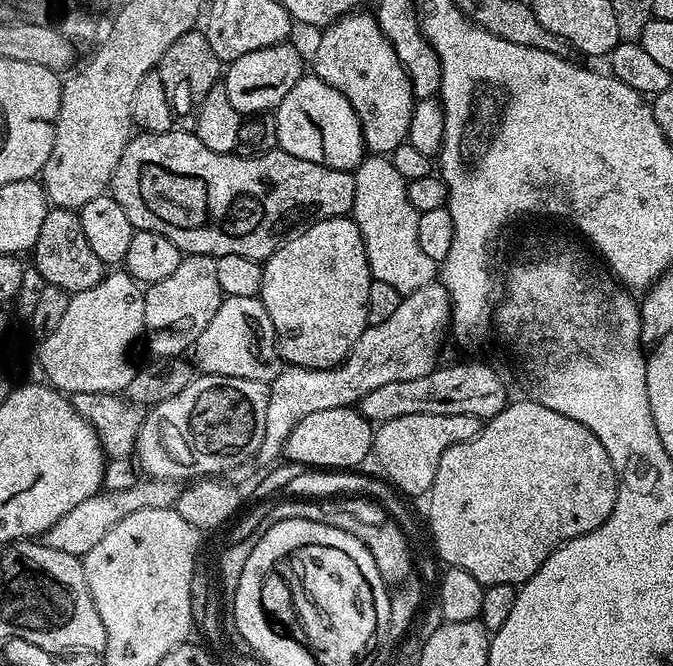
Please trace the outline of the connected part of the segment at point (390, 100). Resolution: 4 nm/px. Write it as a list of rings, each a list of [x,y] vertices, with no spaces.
[[[364,10],[341,16],[321,32],[324,33],[316,44],[316,53],[313,54],[312,60],[310,56],[311,71],[322,82],[326,82],[326,86],[334,86],[334,90],[338,90],[338,94],[342,94],[346,102],[354,106],[354,114],[358,114],[358,122],[362,126],[365,149],[369,153],[392,153],[399,144],[405,143],[408,139],[410,118],[417,102],[416,96],[412,93],[410,78],[402,62],[398,62],[398,54],[394,54],[394,46],[390,46],[386,34],[382,34],[375,15],[368,13],[367,16]]]

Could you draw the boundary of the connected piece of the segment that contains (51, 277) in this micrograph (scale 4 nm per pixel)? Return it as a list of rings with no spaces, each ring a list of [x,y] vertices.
[[[49,207],[38,234],[34,255],[34,266],[38,274],[42,274],[45,283],[61,287],[71,294],[90,290],[90,286],[106,275],[106,265],[98,258],[98,254],[94,254],[94,250],[90,250],[90,242],[86,242],[86,234],[82,234],[80,217],[70,208]]]

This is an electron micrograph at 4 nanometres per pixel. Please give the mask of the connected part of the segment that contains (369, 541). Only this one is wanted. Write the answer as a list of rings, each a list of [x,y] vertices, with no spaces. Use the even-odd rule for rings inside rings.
[[[288,498],[284,500],[285,504],[276,504],[268,512],[266,518],[268,524],[277,524],[290,518],[302,518],[306,522],[322,522],[334,526],[338,530],[346,530],[346,534],[354,534],[370,550],[374,558],[374,566],[378,566],[378,574],[382,574],[384,583],[389,586],[395,586],[403,582],[408,575],[414,572],[412,566],[412,553],[414,548],[408,543],[403,531],[391,519],[384,518],[379,524],[376,520],[363,520],[356,512],[351,512],[348,508],[331,508],[331,503],[317,502],[312,498]]]

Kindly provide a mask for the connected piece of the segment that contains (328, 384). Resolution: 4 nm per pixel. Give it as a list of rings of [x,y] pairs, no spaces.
[[[433,282],[405,295],[398,310],[386,322],[369,324],[348,351],[343,364],[335,368],[281,367],[278,378],[268,384],[266,430],[259,459],[279,461],[290,430],[309,414],[359,405],[370,390],[378,390],[386,382],[406,382],[433,372],[438,366],[439,340],[449,331],[451,318],[452,296],[443,284]]]

